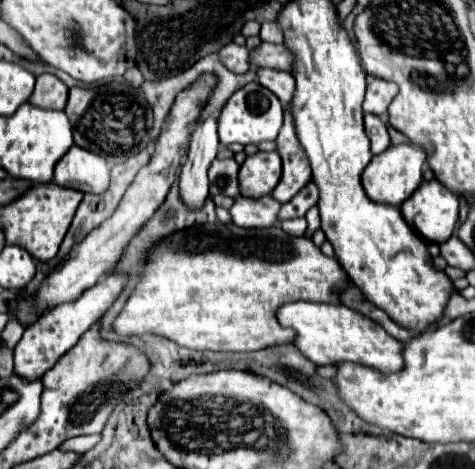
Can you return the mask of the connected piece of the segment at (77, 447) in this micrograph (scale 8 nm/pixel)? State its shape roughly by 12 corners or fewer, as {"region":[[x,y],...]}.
{"region":[[101,434],[75,436],[59,448],[87,452],[101,440]]}

